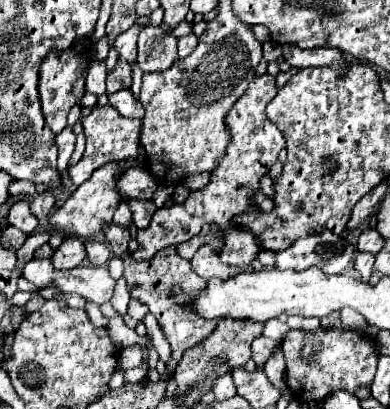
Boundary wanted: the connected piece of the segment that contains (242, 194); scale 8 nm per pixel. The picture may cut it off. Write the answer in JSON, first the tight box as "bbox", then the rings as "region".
{"bbox":[133,74,285,268],"region":[[[269,74],[255,76],[255,80],[249,84],[249,90],[245,90],[239,102],[233,104],[233,108],[225,116],[225,124],[229,124],[229,134],[231,134],[229,150],[225,152],[217,168],[211,172],[209,184],[203,190],[189,192],[189,198],[183,204],[173,204],[171,208],[161,208],[153,214],[149,228],[139,230],[137,234],[139,248],[133,252],[135,260],[149,260],[165,246],[181,244],[191,236],[197,236],[205,222],[225,228],[225,248],[219,254],[225,264],[243,268],[255,260],[255,254],[259,252],[259,244],[255,236],[249,230],[235,226],[233,218],[255,208],[251,196],[259,190],[259,180],[277,162],[281,148],[285,148],[285,138],[281,130],[265,114],[265,106],[267,102],[273,100],[275,94],[277,94],[277,86],[273,76]]]}

